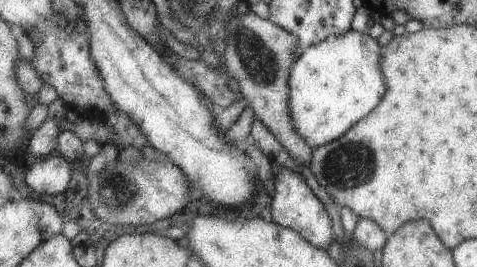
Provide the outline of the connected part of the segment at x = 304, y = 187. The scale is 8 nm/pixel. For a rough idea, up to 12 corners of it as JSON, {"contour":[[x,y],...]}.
{"contour":[[273,164],[271,217],[326,251],[324,205],[297,171]]}

